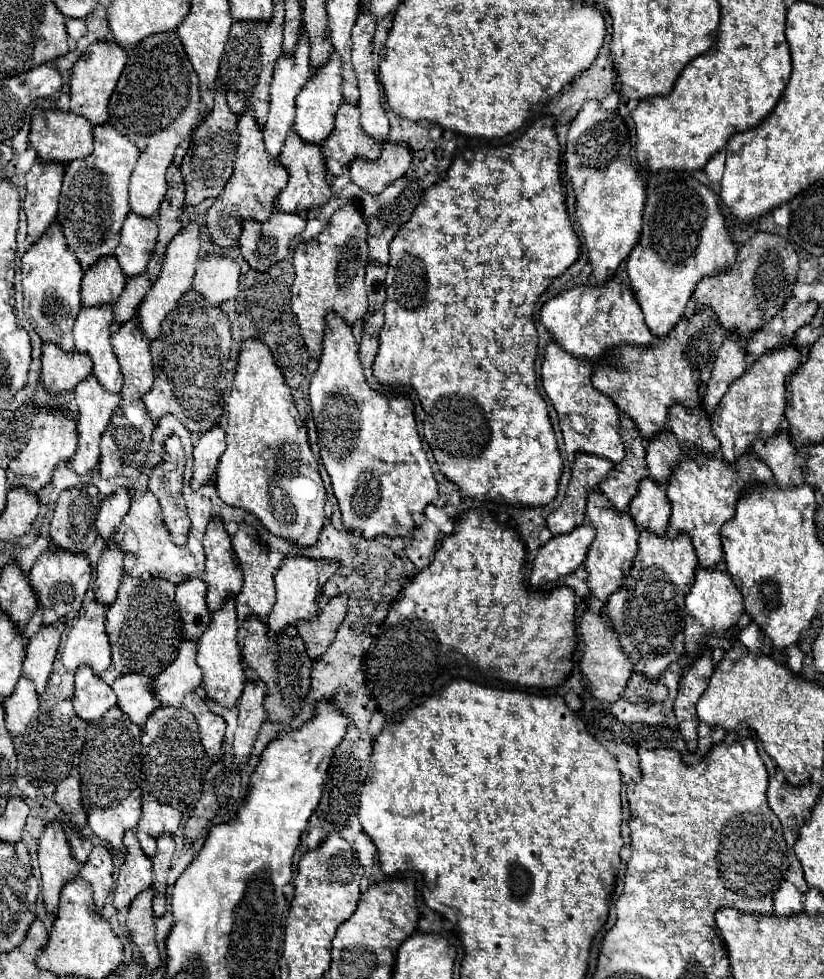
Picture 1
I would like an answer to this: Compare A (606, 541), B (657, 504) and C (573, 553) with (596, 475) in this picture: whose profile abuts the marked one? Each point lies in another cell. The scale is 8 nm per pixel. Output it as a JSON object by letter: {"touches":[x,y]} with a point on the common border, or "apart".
{"A":{"touches":[586,502]},"B":"apart","C":{"touches":[569,531]}}

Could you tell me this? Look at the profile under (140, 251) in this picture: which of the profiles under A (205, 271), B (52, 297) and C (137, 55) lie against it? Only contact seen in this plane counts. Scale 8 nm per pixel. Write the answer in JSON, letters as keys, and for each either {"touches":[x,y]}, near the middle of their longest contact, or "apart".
{"A":"apart","B":"apart","C":{"touches":[142,216]}}

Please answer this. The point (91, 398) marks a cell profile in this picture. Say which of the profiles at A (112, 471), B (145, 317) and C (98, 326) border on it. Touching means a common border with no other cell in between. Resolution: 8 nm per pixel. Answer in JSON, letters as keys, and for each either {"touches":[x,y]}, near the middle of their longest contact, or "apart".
{"A":{"touches":[104,430]},"B":"apart","C":{"touches":[103,387]}}

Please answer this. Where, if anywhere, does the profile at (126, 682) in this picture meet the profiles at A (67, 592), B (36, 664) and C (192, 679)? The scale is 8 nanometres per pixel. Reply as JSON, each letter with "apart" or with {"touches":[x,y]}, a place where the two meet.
{"A":"apart","B":"apart","C":{"touches":[154,693]}}

